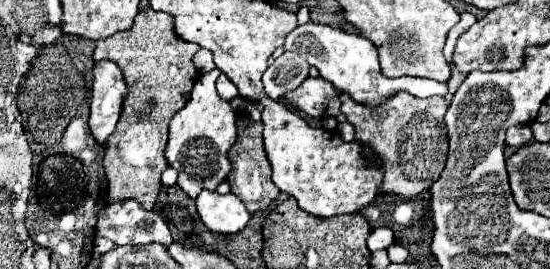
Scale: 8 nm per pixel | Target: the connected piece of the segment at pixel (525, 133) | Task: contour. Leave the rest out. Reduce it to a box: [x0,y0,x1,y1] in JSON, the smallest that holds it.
[506,124,534,146]

